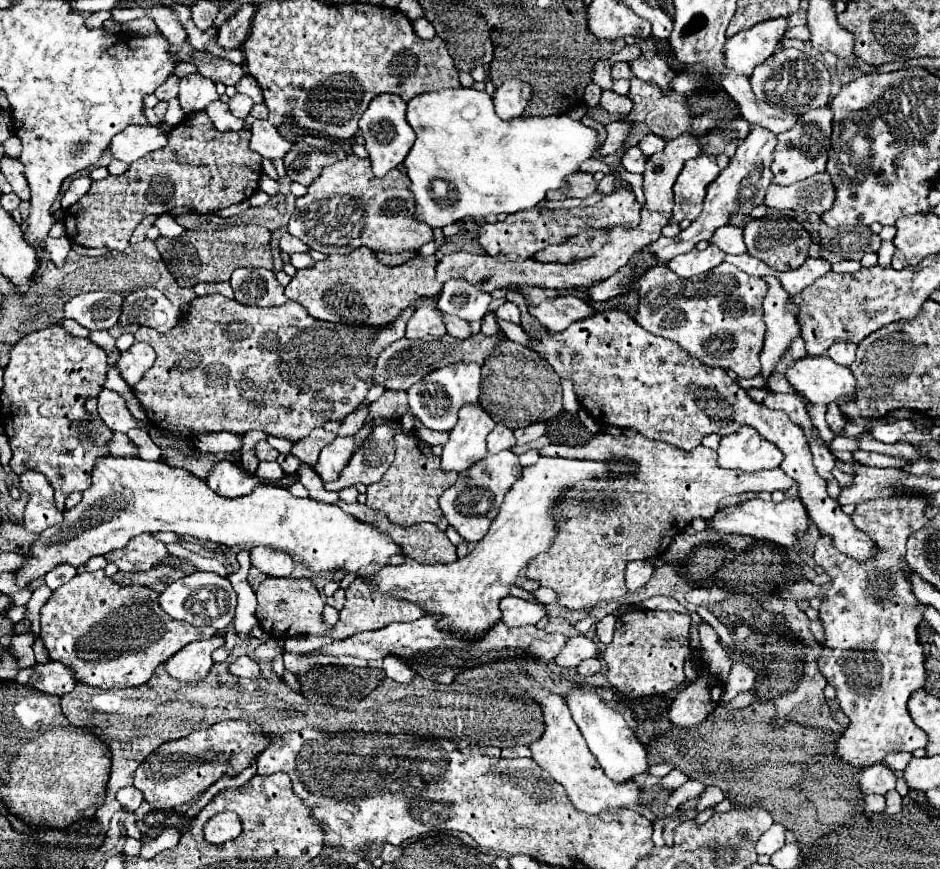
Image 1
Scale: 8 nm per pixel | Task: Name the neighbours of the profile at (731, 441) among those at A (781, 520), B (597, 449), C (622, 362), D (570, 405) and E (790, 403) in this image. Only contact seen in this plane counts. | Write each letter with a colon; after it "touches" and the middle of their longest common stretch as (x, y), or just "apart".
A: apart
B: touches (741, 468)
C: touches (762, 436)
D: apart
E: apart

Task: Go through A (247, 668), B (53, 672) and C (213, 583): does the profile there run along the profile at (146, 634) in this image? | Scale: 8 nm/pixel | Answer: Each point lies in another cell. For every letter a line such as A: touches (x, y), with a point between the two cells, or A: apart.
A: apart
B: touches (68, 668)
C: touches (181, 619)

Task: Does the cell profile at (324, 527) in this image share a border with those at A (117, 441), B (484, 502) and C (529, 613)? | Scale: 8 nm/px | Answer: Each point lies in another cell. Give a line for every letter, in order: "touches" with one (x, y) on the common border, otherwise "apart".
A: touches (122, 455)
B: touches (499, 508)
C: touches (499, 606)

